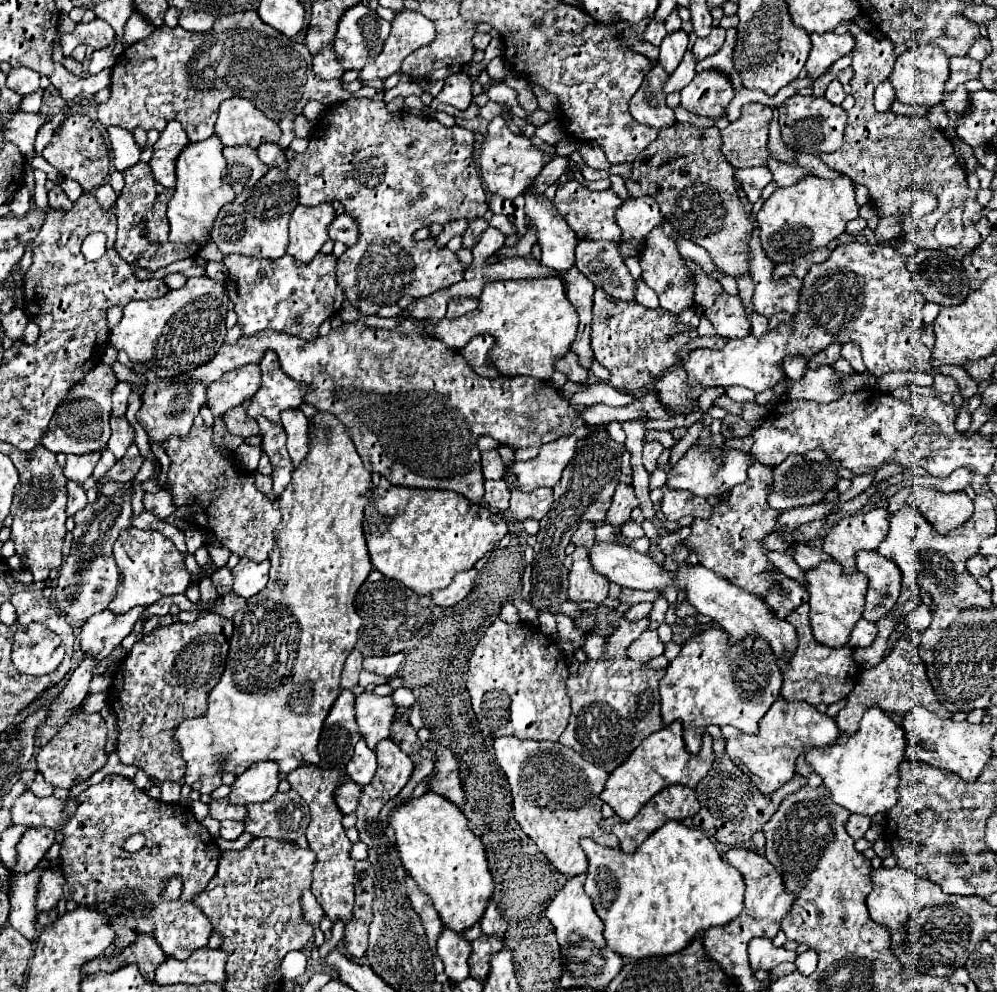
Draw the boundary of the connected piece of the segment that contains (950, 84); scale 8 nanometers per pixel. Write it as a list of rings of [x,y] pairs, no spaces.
[[[965,55],[965,57],[951,57],[951,75],[949,75],[945,93],[951,93],[959,85],[965,85],[971,79],[977,79],[979,77],[979,69],[981,69],[981,63],[971,59],[969,55]]]

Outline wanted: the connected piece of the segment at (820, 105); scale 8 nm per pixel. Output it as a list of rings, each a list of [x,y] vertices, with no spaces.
[[[793,95],[783,101],[779,107],[779,127],[783,143],[797,153],[811,153],[821,157],[823,153],[837,151],[843,145],[843,133],[847,125],[847,111],[833,103],[827,103],[825,97],[815,95]]]

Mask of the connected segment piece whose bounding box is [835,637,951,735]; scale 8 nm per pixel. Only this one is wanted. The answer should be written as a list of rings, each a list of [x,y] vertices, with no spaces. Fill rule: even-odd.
[[[901,637],[893,645],[893,651],[881,663],[877,663],[875,667],[871,667],[859,675],[859,681],[855,683],[851,695],[847,695],[847,705],[835,717],[841,731],[845,731],[847,735],[853,733],[857,729],[857,723],[863,717],[863,711],[875,703],[883,711],[891,711],[891,713],[907,713],[913,707],[925,707],[925,709],[929,709],[941,717],[951,717],[951,713],[947,709],[943,709],[941,703],[937,701],[937,695],[935,695],[931,681],[927,677],[925,663],[921,661],[919,655],[913,653],[913,649],[905,649],[907,643],[911,645],[911,639]]]

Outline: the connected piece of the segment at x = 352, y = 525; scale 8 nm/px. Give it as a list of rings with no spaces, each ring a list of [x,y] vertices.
[[[317,413],[313,417],[315,423],[315,437],[309,437],[309,453],[307,457],[299,463],[299,467],[293,469],[293,479],[287,485],[287,489],[283,491],[281,499],[279,499],[279,511],[281,511],[281,523],[279,527],[275,527],[275,549],[269,555],[271,561],[271,569],[269,569],[269,583],[263,591],[259,591],[257,595],[253,595],[251,599],[247,599],[247,605],[235,613],[233,617],[233,637],[231,637],[231,645],[229,645],[229,655],[227,655],[227,663],[225,663],[225,671],[221,675],[221,681],[217,683],[217,687],[211,689],[209,697],[207,697],[207,713],[195,719],[187,719],[183,723],[179,723],[179,727],[175,729],[175,739],[181,745],[181,753],[183,759],[187,763],[187,771],[185,771],[185,783],[193,785],[195,781],[199,781],[201,775],[213,775],[217,771],[221,773],[243,773],[251,763],[257,761],[267,761],[273,759],[279,763],[281,773],[291,773],[293,769],[297,769],[301,763],[311,763],[317,765],[319,763],[319,753],[317,753],[317,743],[319,743],[319,735],[321,735],[321,727],[323,721],[331,709],[331,705],[335,703],[337,695],[341,693],[339,687],[339,675],[343,669],[343,663],[347,659],[347,655],[353,651],[353,645],[357,641],[357,631],[361,627],[361,617],[357,615],[355,607],[353,607],[353,599],[357,589],[361,587],[363,579],[373,571],[373,565],[369,561],[369,553],[367,553],[367,545],[365,545],[365,537],[363,537],[363,509],[367,505],[367,497],[365,493],[371,491],[371,473],[363,467],[361,457],[357,455],[351,437],[347,437],[345,427],[331,417],[329,413]]]

